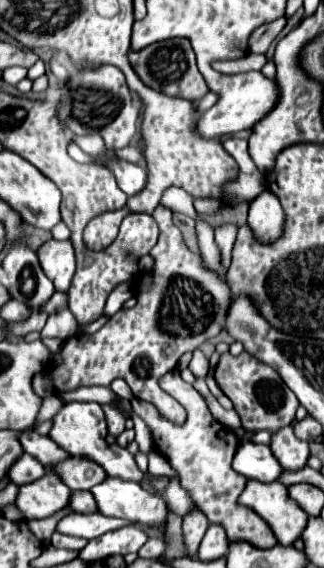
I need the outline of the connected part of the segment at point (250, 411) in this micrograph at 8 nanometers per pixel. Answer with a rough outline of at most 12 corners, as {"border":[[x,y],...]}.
{"border":[[248,352],[222,354],[216,382],[244,430],[276,432],[300,402]]}

